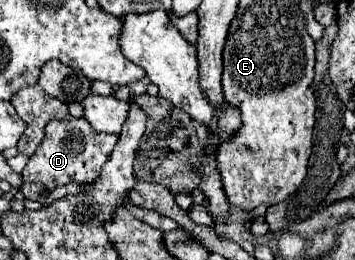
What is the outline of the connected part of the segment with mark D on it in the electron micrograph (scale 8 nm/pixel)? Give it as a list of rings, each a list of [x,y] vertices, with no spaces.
[[[69,118],[67,122],[51,120],[45,128],[45,138],[39,144],[37,152],[31,156],[29,164],[23,168],[23,186],[21,192],[29,200],[37,200],[41,196],[41,188],[57,188],[65,186],[69,182],[77,184],[91,184],[97,180],[97,172],[101,172],[101,166],[109,160],[109,154],[113,152],[117,144],[115,134],[103,134],[93,132],[93,126],[89,126],[83,118]]]

